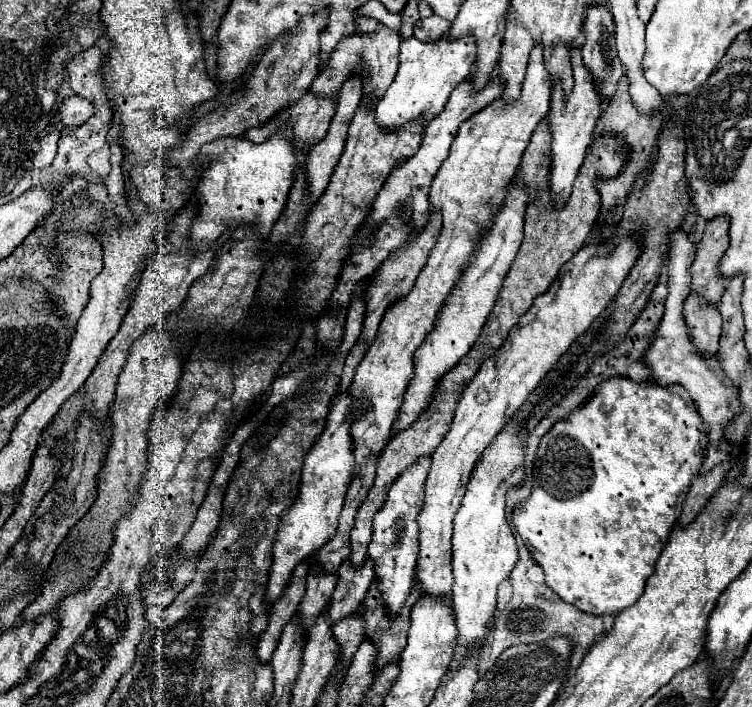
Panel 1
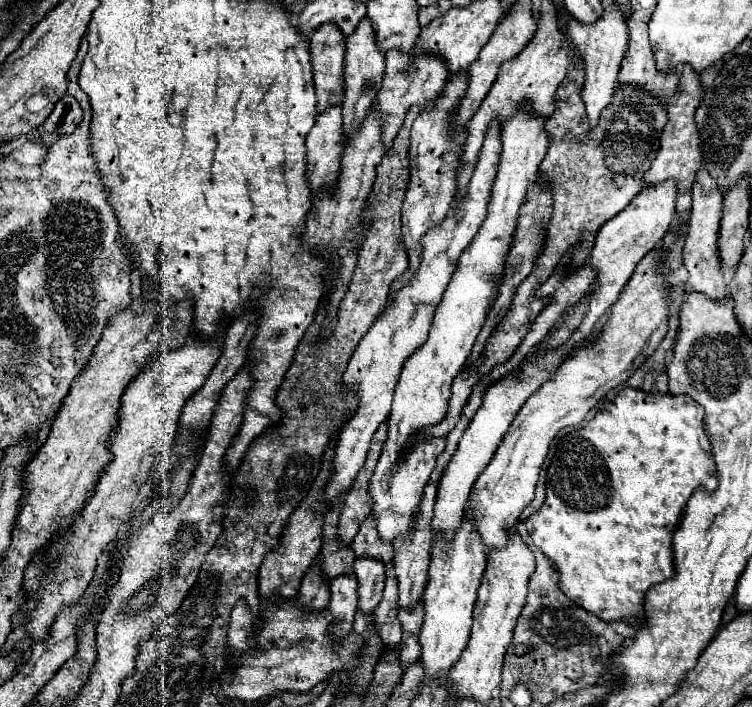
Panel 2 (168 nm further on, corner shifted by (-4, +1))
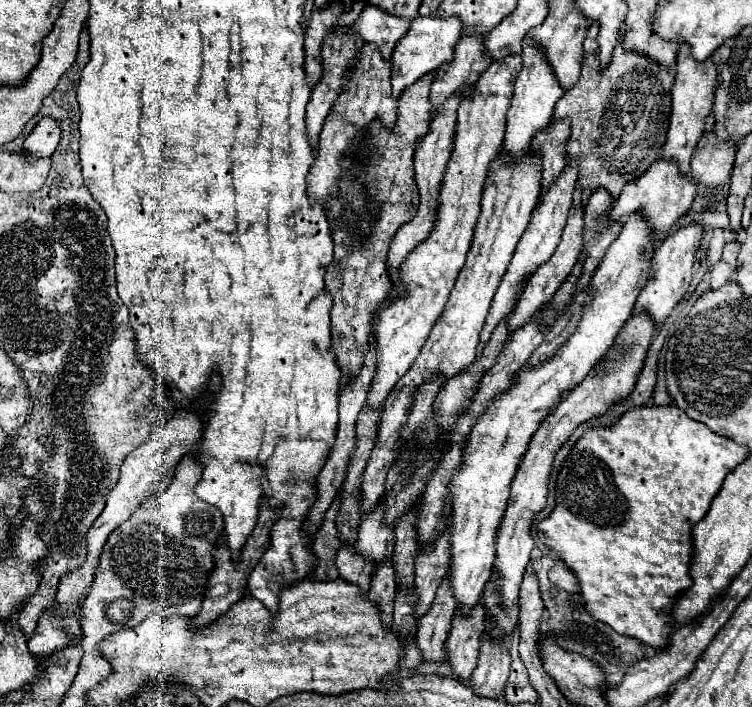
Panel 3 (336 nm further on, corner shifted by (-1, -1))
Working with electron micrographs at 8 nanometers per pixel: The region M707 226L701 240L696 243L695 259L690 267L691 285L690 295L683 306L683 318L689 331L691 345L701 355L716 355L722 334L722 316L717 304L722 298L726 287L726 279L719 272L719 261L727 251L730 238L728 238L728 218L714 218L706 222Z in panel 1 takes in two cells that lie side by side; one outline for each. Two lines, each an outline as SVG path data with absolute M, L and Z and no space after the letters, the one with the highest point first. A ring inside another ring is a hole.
M714 218L707 226L701 240L696 243L695 259L690 267L690 293L702 296L708 305L717 305L726 287L726 279L719 272L719 261L727 251L728 218Z
M690 293L683 306L683 318L695 350L701 355L716 355L722 334L717 305L708 305L702 296Z

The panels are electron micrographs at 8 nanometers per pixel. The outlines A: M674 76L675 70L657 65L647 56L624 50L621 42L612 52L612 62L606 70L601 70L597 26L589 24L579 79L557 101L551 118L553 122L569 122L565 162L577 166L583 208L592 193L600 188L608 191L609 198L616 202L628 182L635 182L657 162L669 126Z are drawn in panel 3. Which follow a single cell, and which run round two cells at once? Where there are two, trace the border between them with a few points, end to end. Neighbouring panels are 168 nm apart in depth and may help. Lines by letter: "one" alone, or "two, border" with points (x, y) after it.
A: one

